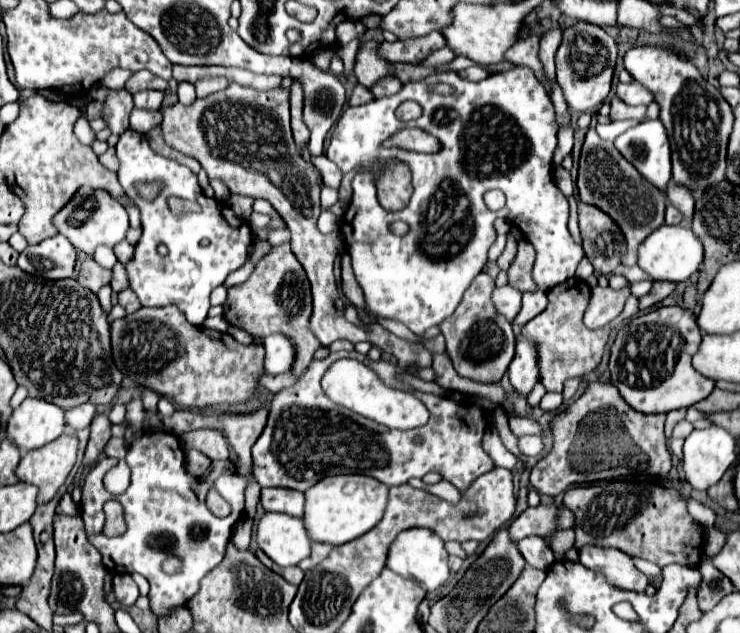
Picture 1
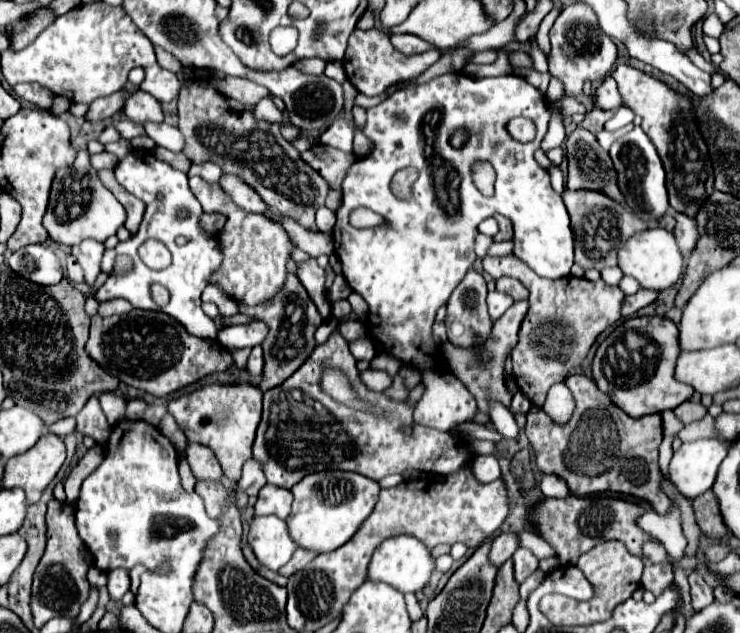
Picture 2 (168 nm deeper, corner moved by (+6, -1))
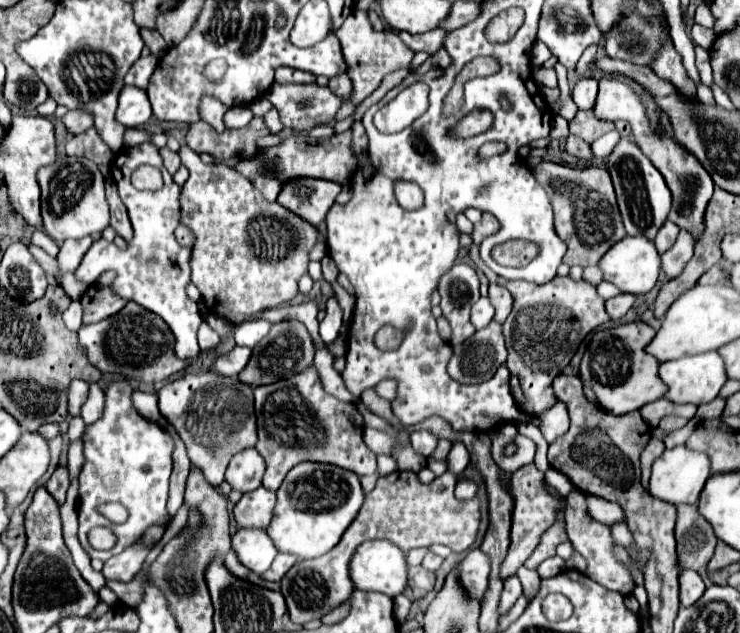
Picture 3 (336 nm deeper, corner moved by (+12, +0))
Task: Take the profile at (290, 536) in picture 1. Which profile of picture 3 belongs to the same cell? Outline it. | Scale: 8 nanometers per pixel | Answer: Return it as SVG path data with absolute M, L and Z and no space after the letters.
M238 529L232 537L232 549L242 565L262 575L278 555L266 529Z

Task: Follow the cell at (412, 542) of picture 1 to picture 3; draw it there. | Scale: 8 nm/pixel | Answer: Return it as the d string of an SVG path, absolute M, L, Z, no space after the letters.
M384 539L360 545L350 561L350 577L356 589L362 591L378 591L396 597L406 589L406 575L406 553Z

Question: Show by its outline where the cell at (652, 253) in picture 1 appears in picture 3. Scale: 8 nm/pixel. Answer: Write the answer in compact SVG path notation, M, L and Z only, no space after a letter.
M644 235L624 237L616 245L612 245L612 249L600 261L600 269L604 273L604 279L614 283L614 285L618 285L624 293L632 293L632 295L648 293L656 285L656 281L658 281L660 267L662 267L660 253L658 253L654 241L644 237Z

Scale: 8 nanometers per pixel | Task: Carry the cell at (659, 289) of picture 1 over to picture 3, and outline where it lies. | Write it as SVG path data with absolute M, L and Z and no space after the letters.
M620 293L618 297L608 299L606 301L606 311L608 311L610 319L624 317L630 311L630 307L634 305L634 301L636 301L636 295L630 295L630 293Z

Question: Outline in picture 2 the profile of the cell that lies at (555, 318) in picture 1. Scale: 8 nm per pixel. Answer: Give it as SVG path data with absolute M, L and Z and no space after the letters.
M486 256L482 258L482 264L492 278L512 276L530 290L530 306L520 324L520 340L512 350L512 366L518 390L534 406L542 406L550 386L564 382L568 372L582 364L596 336L620 318L624 294L620 288L608 286L604 280L590 282L586 278L574 276L560 280L538 278L526 264L518 262L514 256Z

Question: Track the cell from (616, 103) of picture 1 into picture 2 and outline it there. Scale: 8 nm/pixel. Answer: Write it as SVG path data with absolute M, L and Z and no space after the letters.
M594 108L594 110L590 110L590 112L584 116L584 120L578 124L578 128L586 128L586 130L590 130L592 134L598 134L598 132L604 128L604 124L612 118L612 114L614 114L614 112L606 112L606 110Z

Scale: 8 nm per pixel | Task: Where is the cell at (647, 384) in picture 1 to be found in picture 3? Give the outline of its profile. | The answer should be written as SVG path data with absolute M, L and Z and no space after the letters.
M642 321L596 331L580 363L580 379L584 383L586 397L614 415L624 415L662 399L668 393L668 387L658 375L660 361L646 353L654 335L656 331Z

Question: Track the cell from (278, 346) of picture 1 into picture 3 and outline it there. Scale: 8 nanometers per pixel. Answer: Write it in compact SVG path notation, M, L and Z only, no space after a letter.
M236 345L228 355L222 355L214 361L212 371L222 373L226 377L238 377L248 361L250 361L250 349Z

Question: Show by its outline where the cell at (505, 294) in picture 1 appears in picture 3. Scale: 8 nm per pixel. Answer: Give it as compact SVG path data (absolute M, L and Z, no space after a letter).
M480 297L478 303L472 307L472 317L470 317L472 325L474 325L476 329L482 329L482 327L486 327L492 319L494 319L494 307L492 307L490 299L488 299L488 297Z

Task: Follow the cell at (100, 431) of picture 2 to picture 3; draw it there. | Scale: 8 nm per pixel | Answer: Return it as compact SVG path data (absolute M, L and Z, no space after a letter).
M74 379L68 387L68 413L72 417L80 417L80 409L88 399L88 383Z

